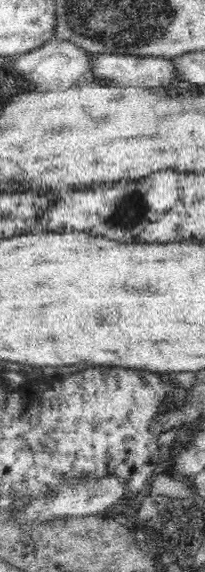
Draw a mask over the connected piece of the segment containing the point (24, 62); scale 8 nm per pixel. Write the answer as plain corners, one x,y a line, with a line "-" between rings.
62,39
50,40
43,48
38,51
28,53
28,56
18,55
16,66
28,81
34,82
36,91
64,91
68,88
86,83
93,78
94,70
93,54
86,51
76,43

